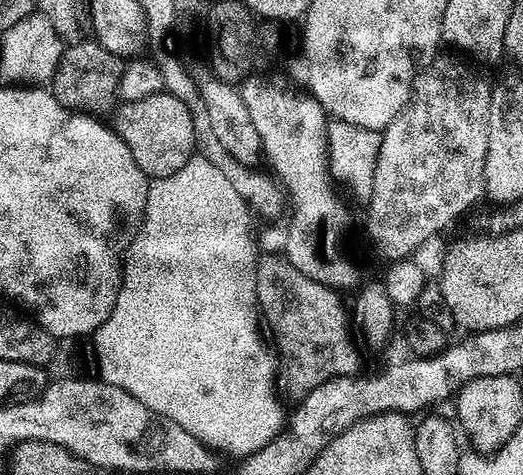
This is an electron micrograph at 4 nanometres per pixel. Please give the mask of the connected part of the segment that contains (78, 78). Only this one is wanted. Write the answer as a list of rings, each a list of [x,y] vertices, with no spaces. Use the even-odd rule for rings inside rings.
[[[83,38],[65,45],[59,66],[52,79],[54,97],[65,108],[73,108],[87,114],[107,114],[115,111],[122,91],[122,75],[126,70],[123,57],[104,50],[93,38]]]

